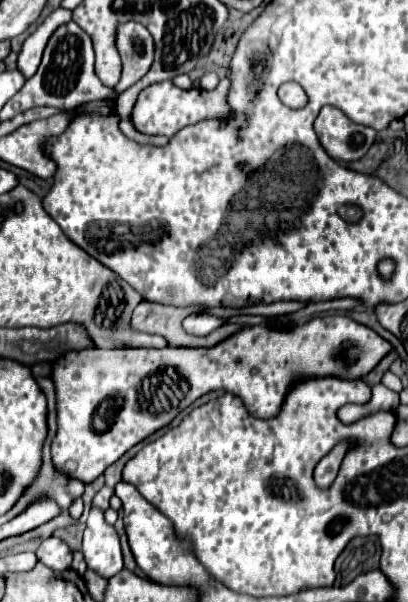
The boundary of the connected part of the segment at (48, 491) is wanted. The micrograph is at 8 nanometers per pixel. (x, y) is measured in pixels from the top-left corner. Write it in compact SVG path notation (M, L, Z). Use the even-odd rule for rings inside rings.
M43 464L39 468L39 476L35 478L35 484L31 484L33 488L23 492L23 496L19 498L19 502L27 502L33 500L35 496L55 496L57 504L61 508L69 508L77 498L83 496L83 484L79 480L71 480L67 476L61 476L59 472L55 472L53 464Z

